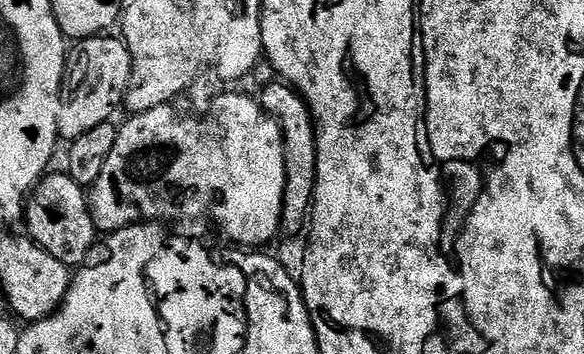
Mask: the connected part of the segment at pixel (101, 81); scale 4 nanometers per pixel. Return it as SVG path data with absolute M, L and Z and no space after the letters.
M98 35L78 40L68 50L65 58L65 80L61 82L61 110L59 134L66 142L73 142L79 135L99 127L110 120L125 100L125 92L131 79L133 60L124 41L117 35Z

